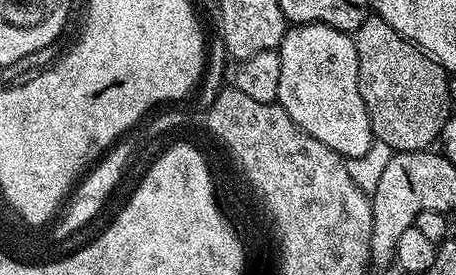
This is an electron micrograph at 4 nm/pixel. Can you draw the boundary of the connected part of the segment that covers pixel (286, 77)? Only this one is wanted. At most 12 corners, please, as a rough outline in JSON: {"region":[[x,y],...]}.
{"region":[[295,24],[278,105],[344,158],[373,135],[354,37]]}

